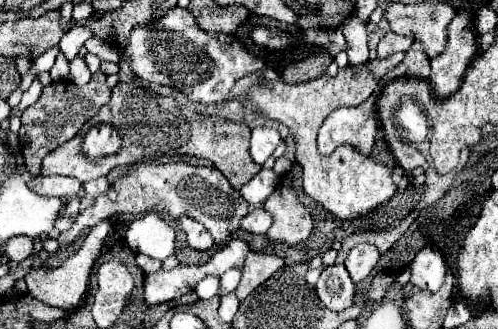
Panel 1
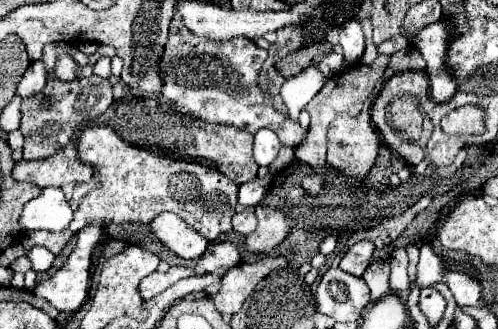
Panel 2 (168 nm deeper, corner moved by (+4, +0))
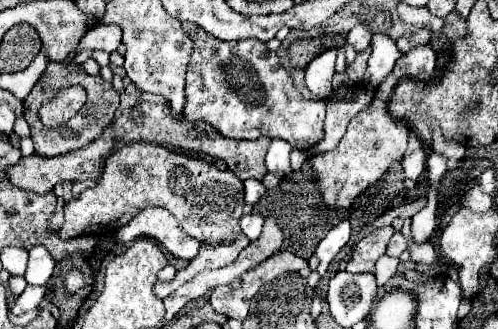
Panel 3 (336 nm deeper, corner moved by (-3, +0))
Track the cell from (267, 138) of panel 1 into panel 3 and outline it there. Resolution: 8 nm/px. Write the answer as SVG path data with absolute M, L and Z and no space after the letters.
M273 139L271 147L267 151L267 169L271 173L277 173L281 177L291 175L291 165L289 165L289 153L291 153L291 145L283 139Z

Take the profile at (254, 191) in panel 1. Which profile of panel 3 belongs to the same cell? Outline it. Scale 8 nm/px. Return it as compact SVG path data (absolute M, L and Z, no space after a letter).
M257 179L245 181L245 203L255 205L261 199L263 193L265 193L265 185L261 181L257 181Z

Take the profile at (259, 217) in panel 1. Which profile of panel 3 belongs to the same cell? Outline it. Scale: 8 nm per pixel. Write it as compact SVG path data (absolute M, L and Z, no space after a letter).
M251 213L251 215L243 215L243 217L241 217L241 229L243 229L243 233L245 233L251 241L259 239L261 227L263 227L263 217L261 217L261 215Z

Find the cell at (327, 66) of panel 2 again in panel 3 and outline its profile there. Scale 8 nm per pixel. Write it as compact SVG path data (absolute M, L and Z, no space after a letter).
M327 49L305 67L305 83L309 91L319 99L327 99L331 93L331 79L335 75L335 57L337 49Z

